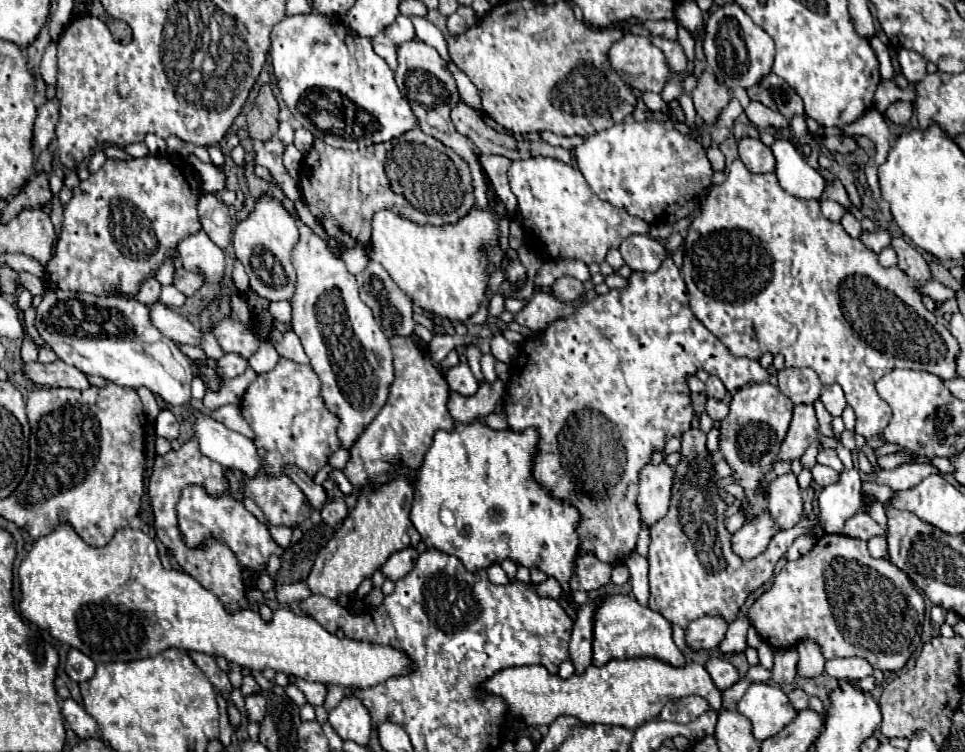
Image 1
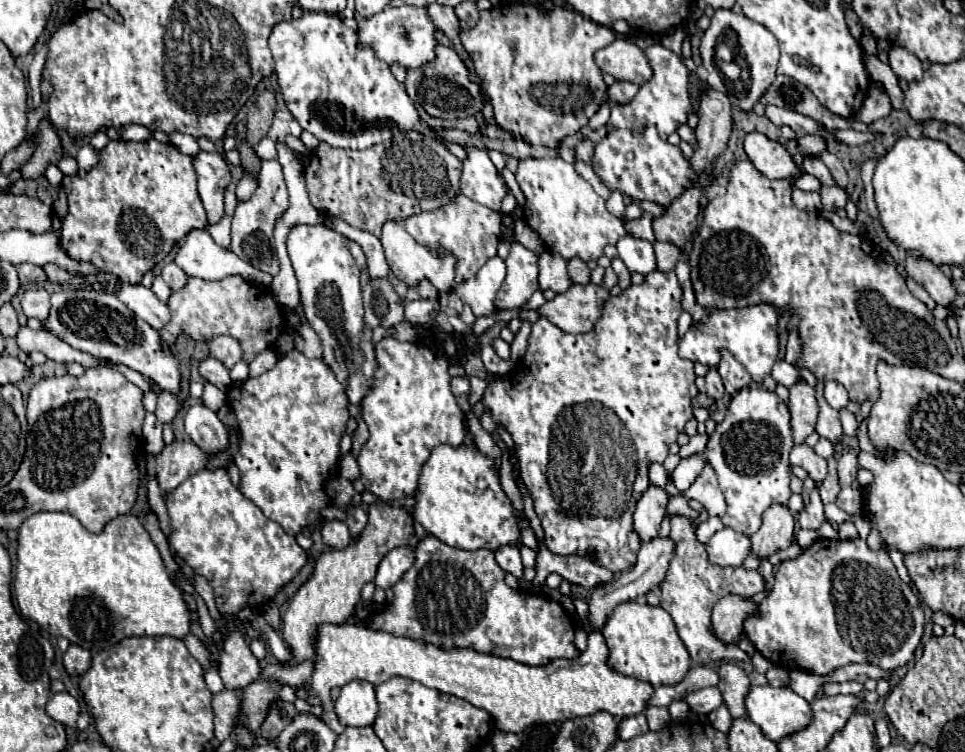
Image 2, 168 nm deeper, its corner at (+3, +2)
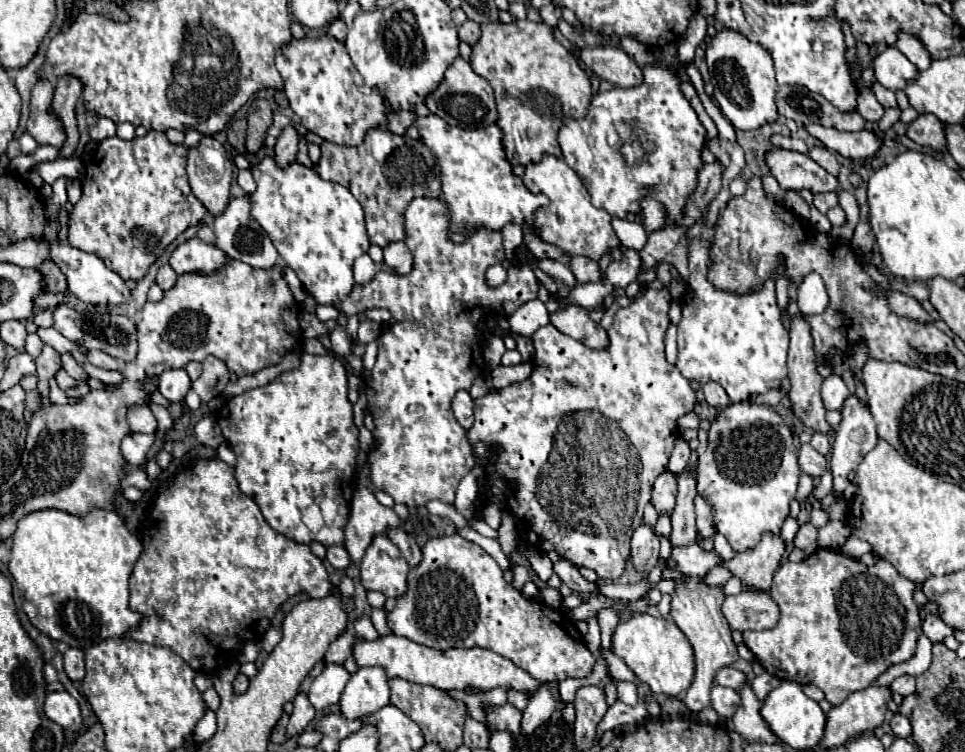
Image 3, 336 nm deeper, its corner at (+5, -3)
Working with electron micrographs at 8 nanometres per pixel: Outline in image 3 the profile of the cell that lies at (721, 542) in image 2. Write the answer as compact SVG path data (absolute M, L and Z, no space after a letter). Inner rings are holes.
M687 544L687 546L673 546L671 556L673 570L677 570L681 576L689 578L701 578L705 576L713 566L721 564L717 552L705 552L699 544Z

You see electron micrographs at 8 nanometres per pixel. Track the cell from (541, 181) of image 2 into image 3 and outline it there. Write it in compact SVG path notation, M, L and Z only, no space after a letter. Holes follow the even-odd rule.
M543 156L539 162L527 164L523 182L533 194L541 192L551 200L549 208L541 208L541 212L537 212L537 232L541 232L541 240L563 248L571 256L593 256L593 260L599 260L605 250L617 248L621 244L611 228L611 216L591 204L589 192L581 178L573 168L567 166L563 158Z

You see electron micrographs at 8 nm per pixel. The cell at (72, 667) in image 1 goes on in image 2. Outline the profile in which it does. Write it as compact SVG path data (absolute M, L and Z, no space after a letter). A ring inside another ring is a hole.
M71 645L63 655L63 665L71 677L81 677L91 667L91 653L79 645Z

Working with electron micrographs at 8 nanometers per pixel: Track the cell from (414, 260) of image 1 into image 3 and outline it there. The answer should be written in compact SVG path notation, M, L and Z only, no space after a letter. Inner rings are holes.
M391 242L383 248L385 264L393 268L397 274L409 274L413 268L413 256L405 242Z

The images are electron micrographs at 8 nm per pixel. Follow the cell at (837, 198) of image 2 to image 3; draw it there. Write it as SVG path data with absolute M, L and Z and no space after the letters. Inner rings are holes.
M825 192L825 194L815 194L815 200L813 200L813 204L825 214L829 208L833 208L833 206L837 206L839 202L837 202L837 192Z

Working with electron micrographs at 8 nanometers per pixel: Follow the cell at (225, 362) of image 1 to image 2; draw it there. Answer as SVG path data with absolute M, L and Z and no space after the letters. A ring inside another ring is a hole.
M207 357L207 359L199 365L199 373L201 373L201 377L203 377L205 381L213 383L213 385L219 387L221 391L229 391L229 387L231 387L229 369L227 369L221 361L217 361L217 359L213 359L213 357Z

